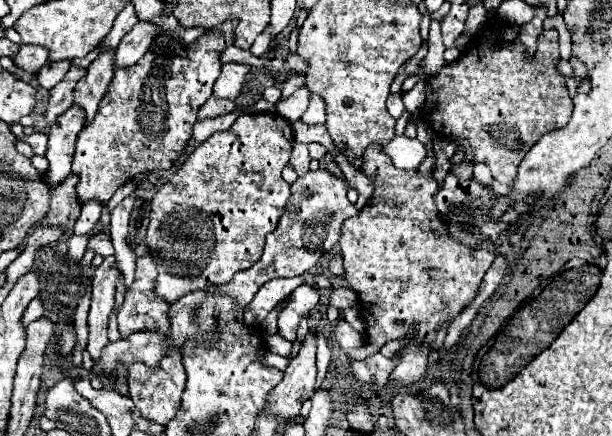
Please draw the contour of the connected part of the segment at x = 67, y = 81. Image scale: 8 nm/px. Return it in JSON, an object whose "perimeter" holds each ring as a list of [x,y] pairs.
{"perimeter":[[[70,66],[68,74],[62,78],[62,82],[58,82],[52,90],[50,90],[50,102],[48,102],[48,110],[46,110],[46,122],[54,124],[56,118],[66,112],[72,106],[72,88],[76,88],[76,80],[80,80],[80,76],[84,76],[86,68],[80,66]]]}

